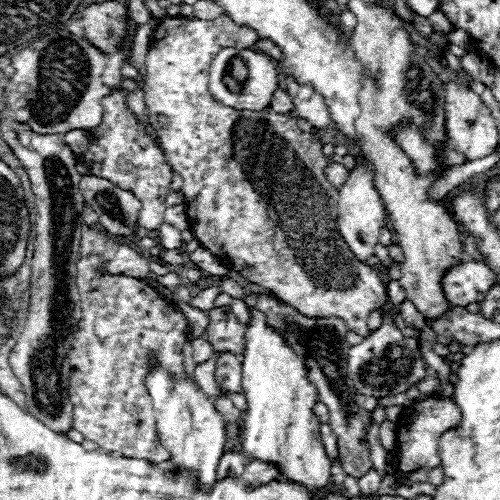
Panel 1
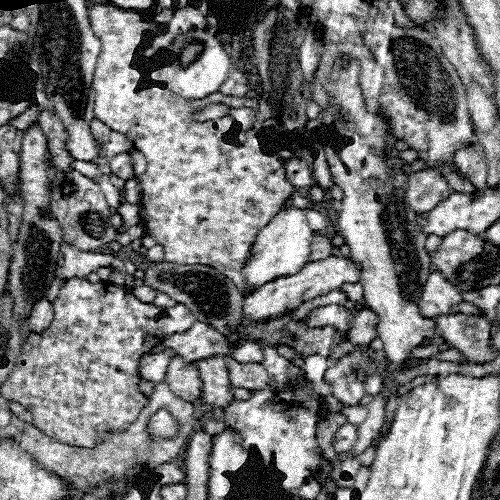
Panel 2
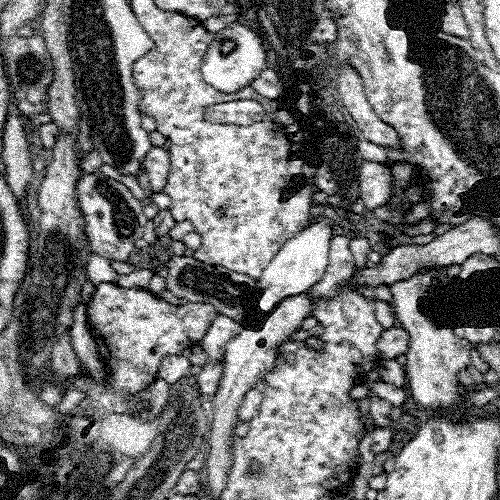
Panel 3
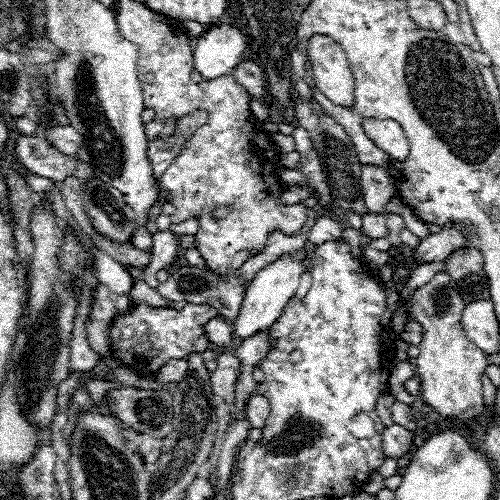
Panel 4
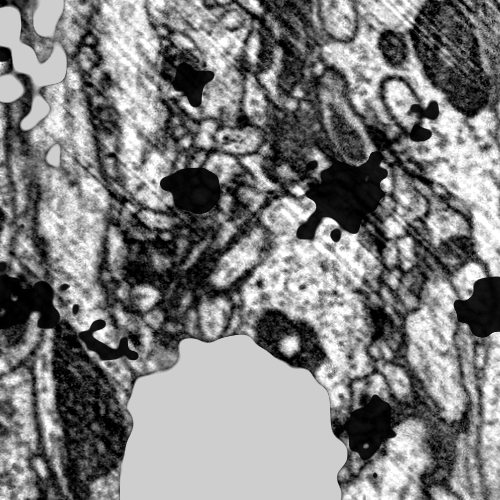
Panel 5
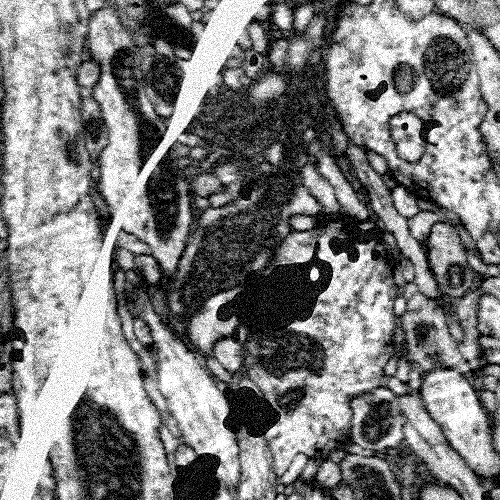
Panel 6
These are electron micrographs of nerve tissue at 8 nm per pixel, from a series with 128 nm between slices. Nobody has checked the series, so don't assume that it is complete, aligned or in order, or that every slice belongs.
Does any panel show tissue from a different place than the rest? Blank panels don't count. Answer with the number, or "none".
none

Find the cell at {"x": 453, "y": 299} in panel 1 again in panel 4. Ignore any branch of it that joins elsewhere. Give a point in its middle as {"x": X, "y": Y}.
{"x": 479, "y": 320}

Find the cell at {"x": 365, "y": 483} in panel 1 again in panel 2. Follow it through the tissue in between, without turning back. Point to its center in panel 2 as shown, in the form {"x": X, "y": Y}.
{"x": 345, "y": 439}

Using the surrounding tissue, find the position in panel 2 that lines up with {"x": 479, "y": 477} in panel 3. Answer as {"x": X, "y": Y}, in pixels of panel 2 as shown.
{"x": 461, "y": 461}

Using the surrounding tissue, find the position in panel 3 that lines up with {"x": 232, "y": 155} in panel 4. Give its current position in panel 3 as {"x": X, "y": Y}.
{"x": 240, "y": 153}

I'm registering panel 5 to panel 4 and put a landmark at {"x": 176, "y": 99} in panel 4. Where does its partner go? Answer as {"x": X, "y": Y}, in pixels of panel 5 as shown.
{"x": 184, "y": 31}

